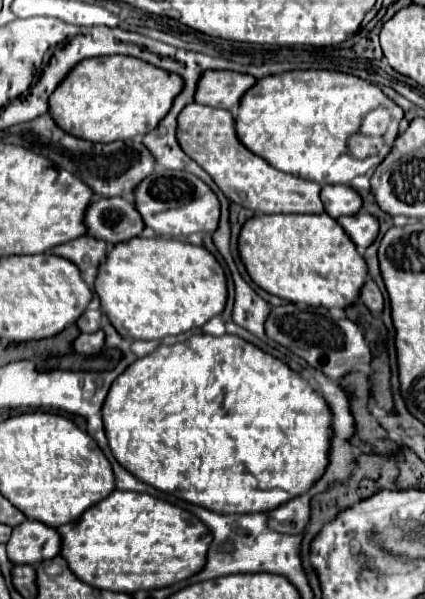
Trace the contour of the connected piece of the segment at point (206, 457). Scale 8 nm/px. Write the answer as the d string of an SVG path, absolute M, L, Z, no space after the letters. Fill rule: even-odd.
M191 334L185 342L175 342L171 346L161 344L155 352L145 358L137 358L111 386L105 404L103 404L103 424L107 430L109 446L113 456L125 466L131 474L135 474L145 484L151 484L157 490L183 498L191 504L199 504L207 510L219 514L253 514L253 512L271 512L281 504L309 492L325 474L325 466L329 466L331 454L331 440L333 440L333 414L327 400L297 372L293 372L283 360L263 352L261 348L253 346L251 342L225 334L225 336L211 336L211 334Z

